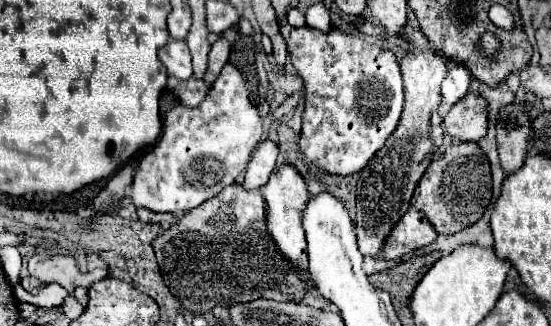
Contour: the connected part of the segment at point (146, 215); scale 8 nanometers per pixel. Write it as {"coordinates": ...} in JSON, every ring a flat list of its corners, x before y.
{"coordinates":[[147,208,137,210,137,214,139,214,139,220,143,220,143,222,155,222,155,224,169,222,169,220,173,218,171,214,157,214,157,212,151,212,151,210,147,210]]}

